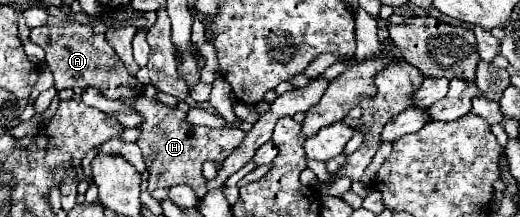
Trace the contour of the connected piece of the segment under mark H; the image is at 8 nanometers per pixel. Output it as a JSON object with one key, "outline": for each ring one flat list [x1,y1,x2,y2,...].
{"outline":[[139,97,133,105,133,109,143,117,143,123,137,127,139,139,135,141,145,157,145,165,149,171,149,185,147,191,153,193,159,187,175,187,175,185,189,185,197,197,203,197,205,177,201,175,201,167,205,161,223,163,227,155,243,141,245,131,237,127,213,127,191,125,185,121,185,115,189,111,189,105,185,101,179,101,177,107,169,107,165,103,159,103,155,99]]}

